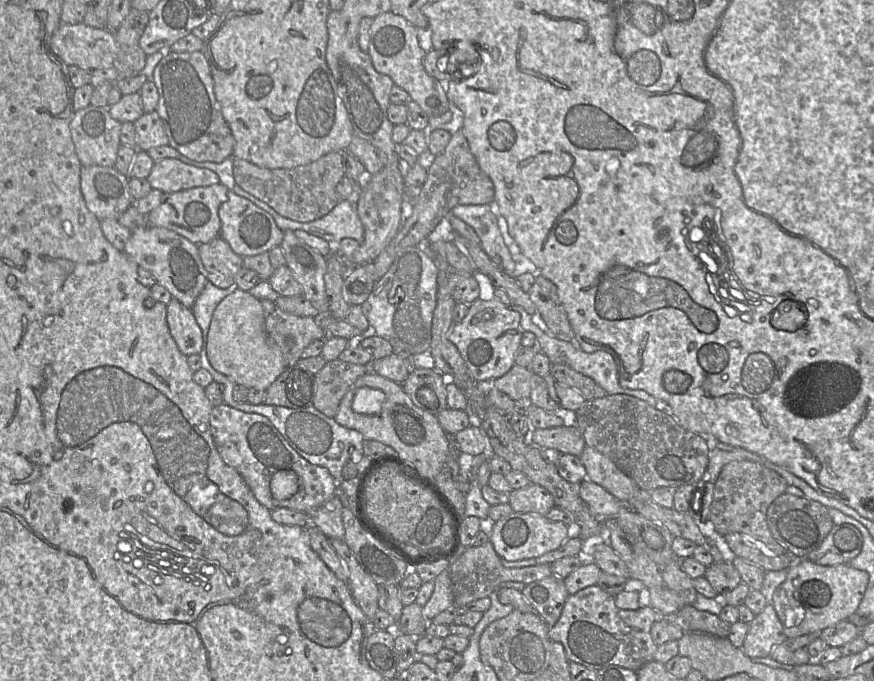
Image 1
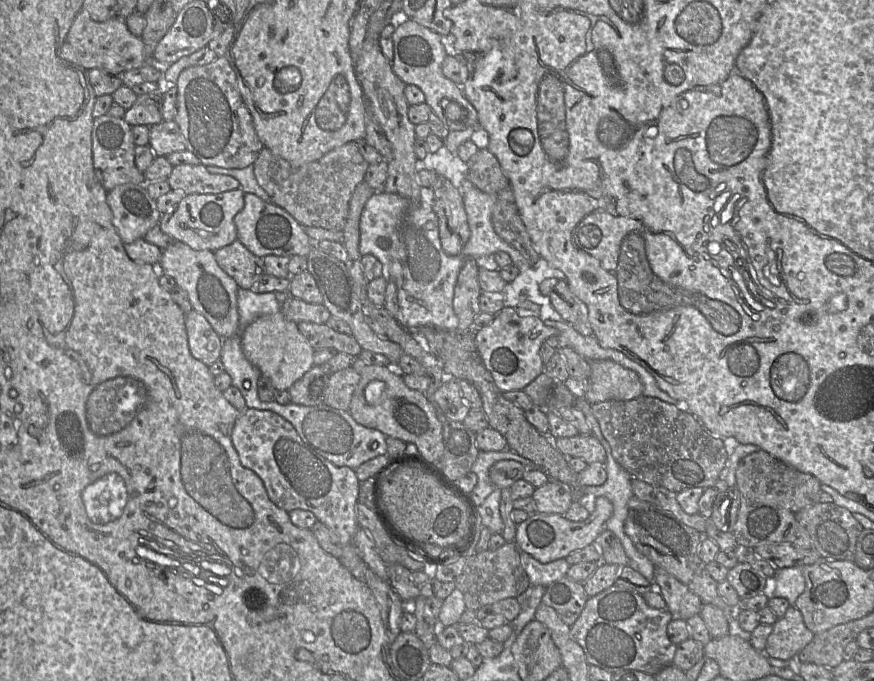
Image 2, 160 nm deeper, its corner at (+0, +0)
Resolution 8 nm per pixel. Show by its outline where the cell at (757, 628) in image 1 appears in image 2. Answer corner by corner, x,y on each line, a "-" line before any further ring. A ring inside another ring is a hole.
792,605
772,625
772,632
767,638
763,653
781,660
794,660
812,641
814,635
806,627
801,612

